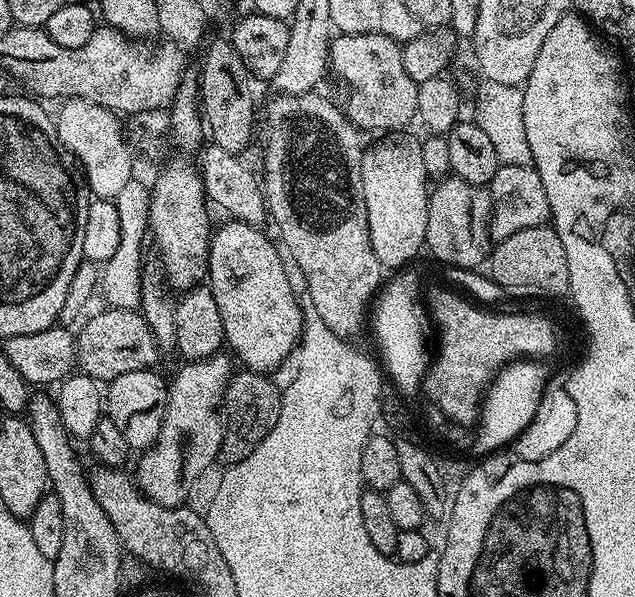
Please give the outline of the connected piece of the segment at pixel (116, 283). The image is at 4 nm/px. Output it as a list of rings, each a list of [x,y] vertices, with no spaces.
[[[133,175],[131,179],[122,186],[122,191],[118,191],[118,195],[114,199],[116,209],[118,211],[119,226],[121,228],[121,238],[118,248],[115,249],[114,255],[103,263],[99,270],[100,293],[103,294],[105,302],[113,309],[134,309],[139,310],[140,307],[140,276],[141,270],[145,265],[146,256],[144,256],[144,237],[146,241],[146,232],[148,228],[148,198],[150,189],[147,184],[143,185],[139,181],[139,176]]]

